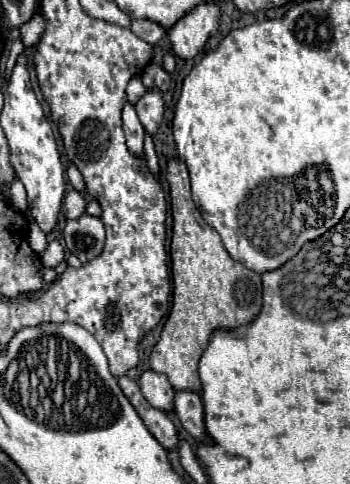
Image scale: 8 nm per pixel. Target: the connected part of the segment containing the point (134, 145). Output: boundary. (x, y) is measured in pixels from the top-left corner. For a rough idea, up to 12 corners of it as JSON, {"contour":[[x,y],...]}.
{"contour":[[124,104],[126,146],[144,158],[144,128],[132,104]]}

